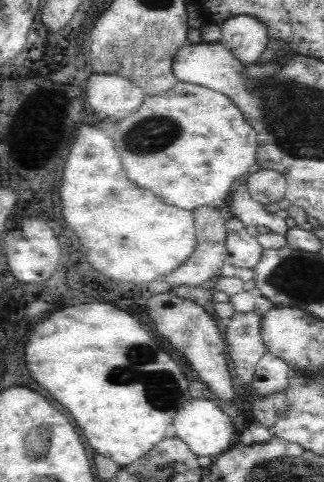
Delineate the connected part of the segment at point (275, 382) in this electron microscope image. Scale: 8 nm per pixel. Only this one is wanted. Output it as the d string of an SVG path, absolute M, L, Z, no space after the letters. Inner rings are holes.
M267 352L256 365L254 388L258 393L269 393L287 385L290 367L281 358Z

